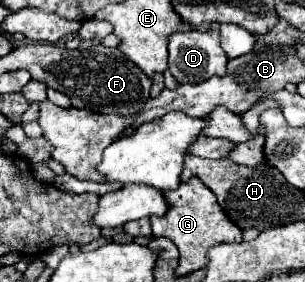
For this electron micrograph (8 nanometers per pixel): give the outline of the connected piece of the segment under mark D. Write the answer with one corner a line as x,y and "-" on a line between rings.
210,24
210,28
206,32
198,32
198,30
188,30
188,32
178,32
174,36
170,36
168,40
168,52
170,52
170,60
168,60
168,70
172,72
172,76
178,82
202,82
208,80
210,76
224,76
226,74
226,62
228,56
224,54
224,50
220,48
220,40
218,40
218,24

